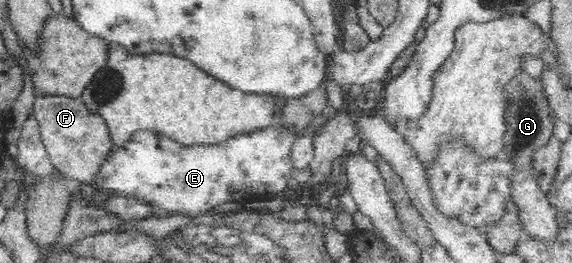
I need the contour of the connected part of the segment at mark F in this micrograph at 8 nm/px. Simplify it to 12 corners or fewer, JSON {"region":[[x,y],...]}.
{"region":[[34,99],[55,170],[91,187],[114,146],[104,117],[80,99]]}

